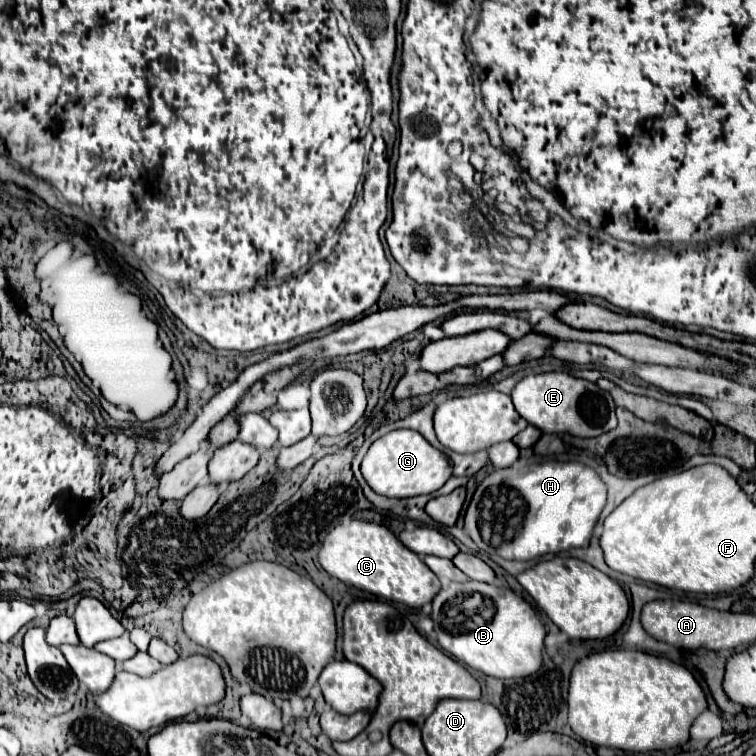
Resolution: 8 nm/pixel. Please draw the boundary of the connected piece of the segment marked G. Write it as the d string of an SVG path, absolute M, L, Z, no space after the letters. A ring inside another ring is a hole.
M397 429L397 431L383 435L369 447L361 463L361 473L367 485L375 493L385 495L385 497L407 499L407 497L429 495L429 493L439 491L451 477L451 461L443 451L433 447L419 433Z

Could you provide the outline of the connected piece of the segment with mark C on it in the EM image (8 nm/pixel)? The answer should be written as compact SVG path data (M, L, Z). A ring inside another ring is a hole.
M345 513L329 525L319 553L319 563L329 575L351 583L361 591L369 591L389 601L401 601L413 609L431 603L441 589L435 573L431 573L431 569L423 565L421 557L407 549L387 527L355 519L353 513Z

